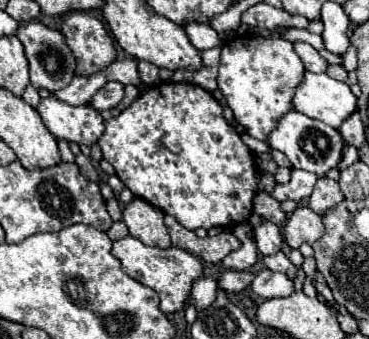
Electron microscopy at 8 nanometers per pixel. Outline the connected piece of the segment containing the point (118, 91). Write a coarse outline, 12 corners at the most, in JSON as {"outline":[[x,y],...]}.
{"outline":[[108,82],[90,106],[98,112],[114,108],[124,98],[122,82]]}

